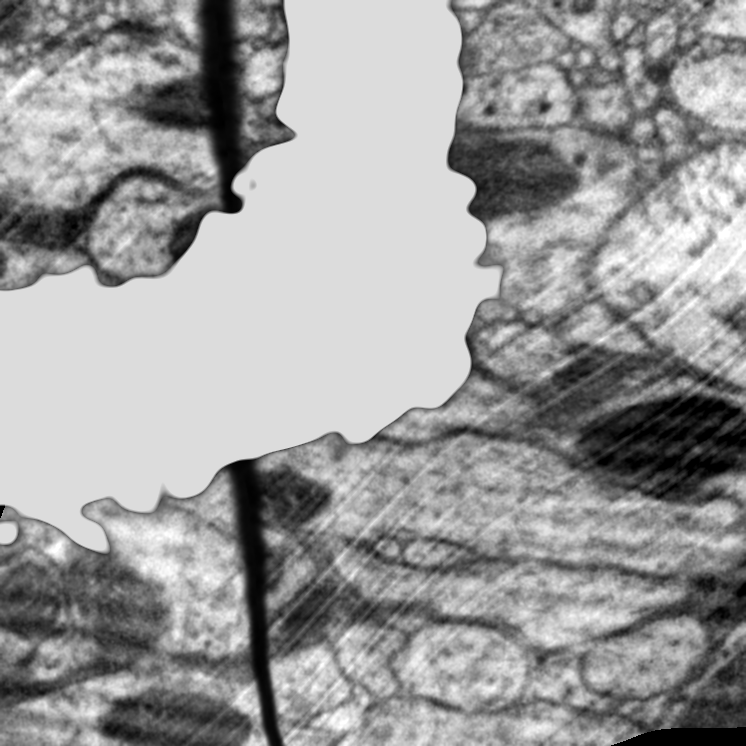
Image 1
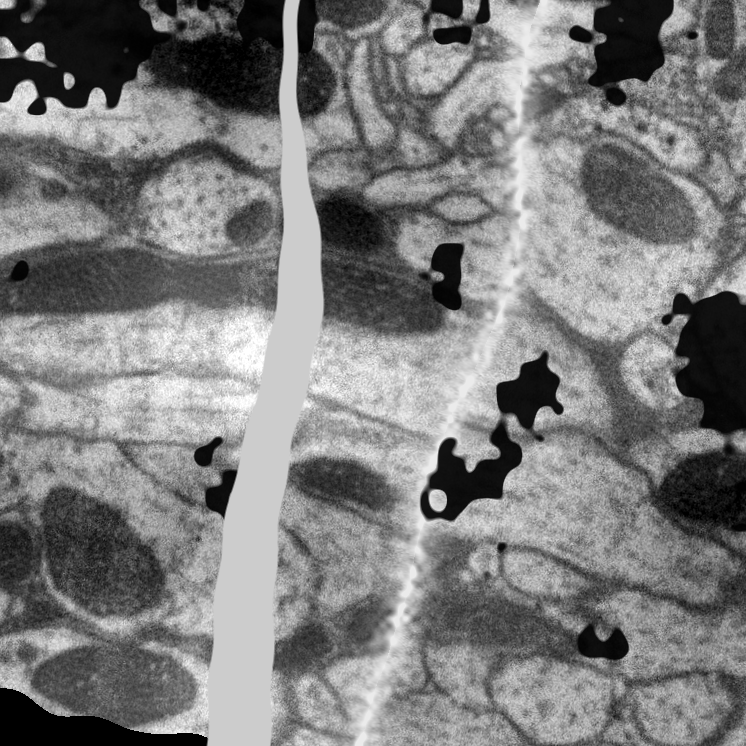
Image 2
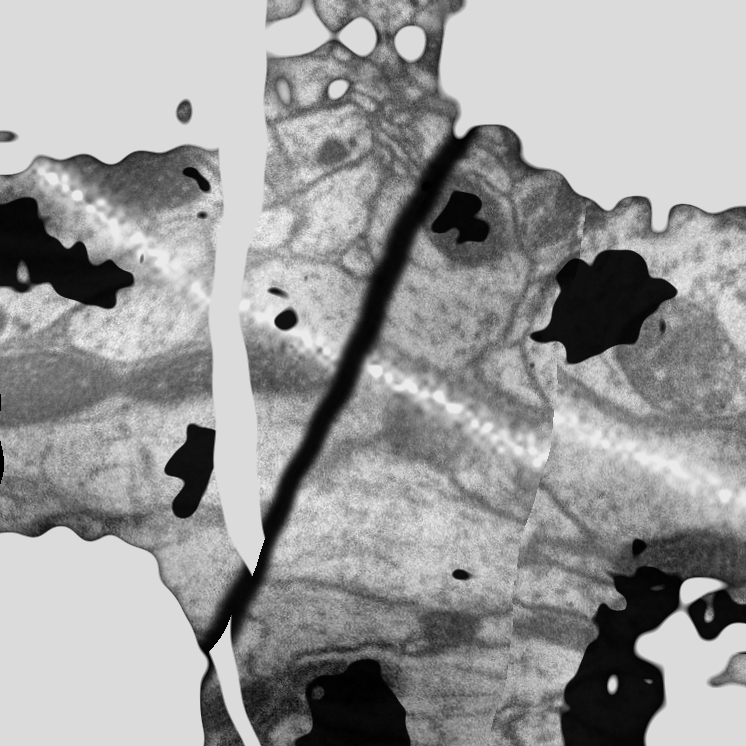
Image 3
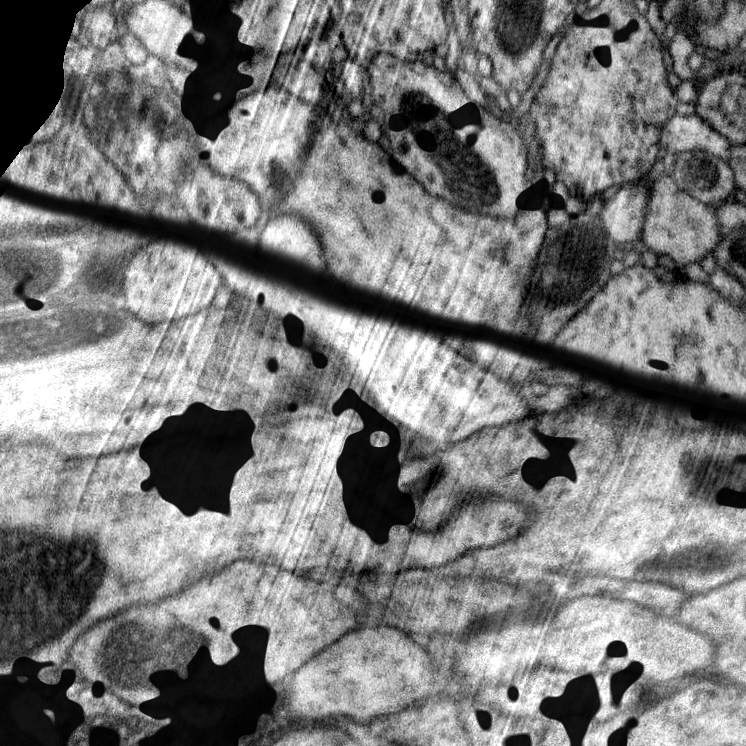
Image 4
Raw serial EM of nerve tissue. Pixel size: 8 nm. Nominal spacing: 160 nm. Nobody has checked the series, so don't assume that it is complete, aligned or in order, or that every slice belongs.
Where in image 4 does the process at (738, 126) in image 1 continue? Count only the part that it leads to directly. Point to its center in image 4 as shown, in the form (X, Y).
(677, 224)

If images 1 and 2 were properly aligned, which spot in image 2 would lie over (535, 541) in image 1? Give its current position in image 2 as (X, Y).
(626, 572)

